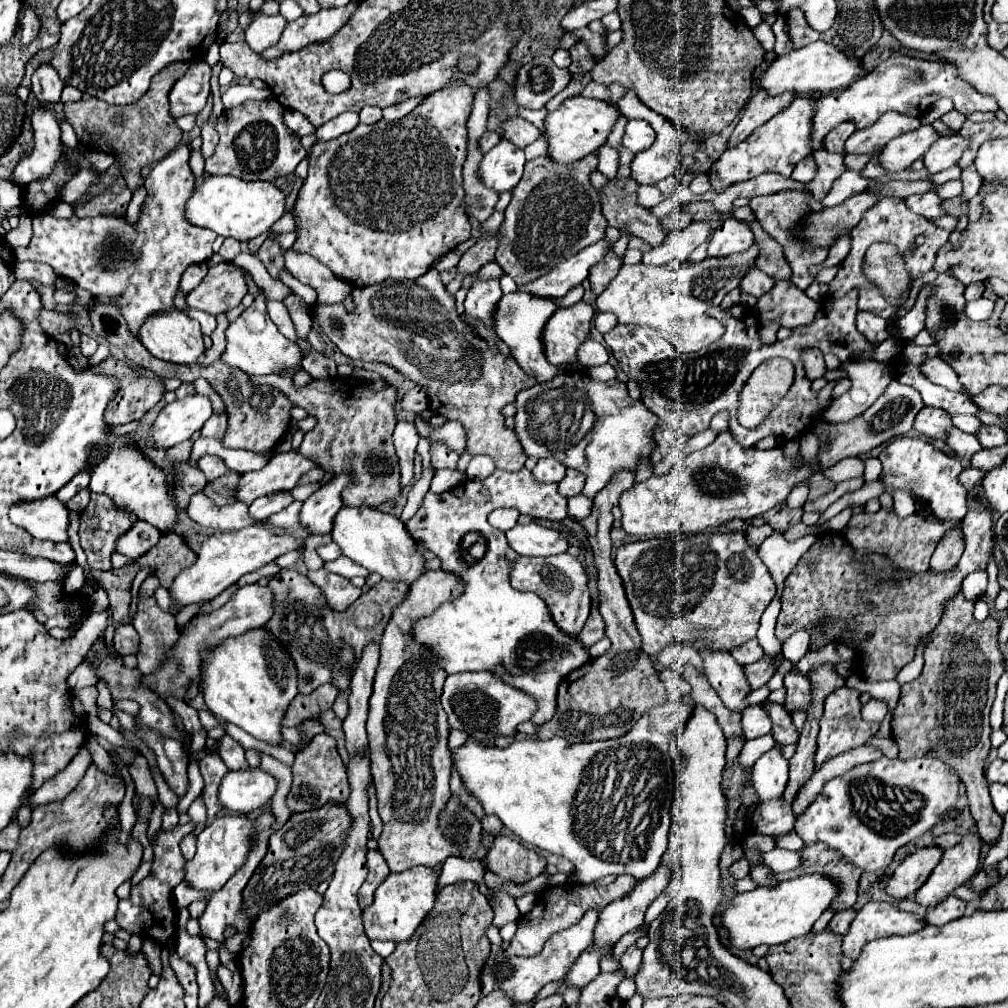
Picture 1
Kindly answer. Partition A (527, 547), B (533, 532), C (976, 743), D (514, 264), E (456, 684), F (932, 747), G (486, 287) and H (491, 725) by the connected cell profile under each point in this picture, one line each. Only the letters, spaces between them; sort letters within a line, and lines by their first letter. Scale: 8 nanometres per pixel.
A B
C F
D
E H
G

